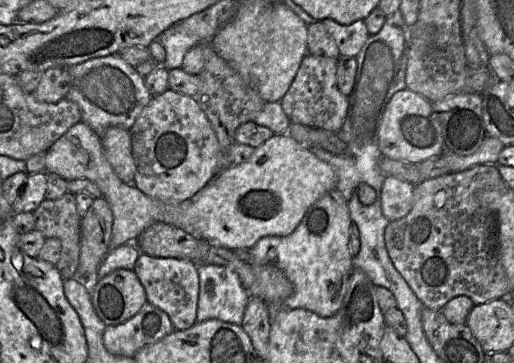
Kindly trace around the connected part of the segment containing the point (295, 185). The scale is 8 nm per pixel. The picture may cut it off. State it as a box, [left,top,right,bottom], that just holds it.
[45,121,337,252]

